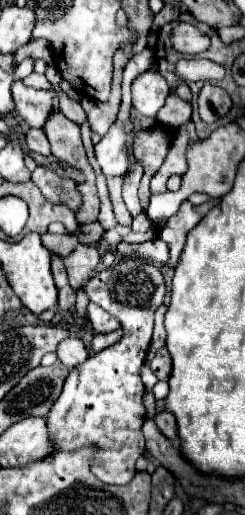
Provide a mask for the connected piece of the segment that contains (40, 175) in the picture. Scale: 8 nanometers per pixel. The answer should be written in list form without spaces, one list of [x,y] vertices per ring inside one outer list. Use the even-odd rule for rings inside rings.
[[[36,167],[32,173],[32,181],[36,183],[36,187],[42,191],[42,195],[52,201],[52,203],[62,203],[68,205],[74,213],[80,209],[82,205],[82,195],[76,189],[78,185],[72,179],[66,179],[62,175],[58,175],[54,169],[50,167]]]

